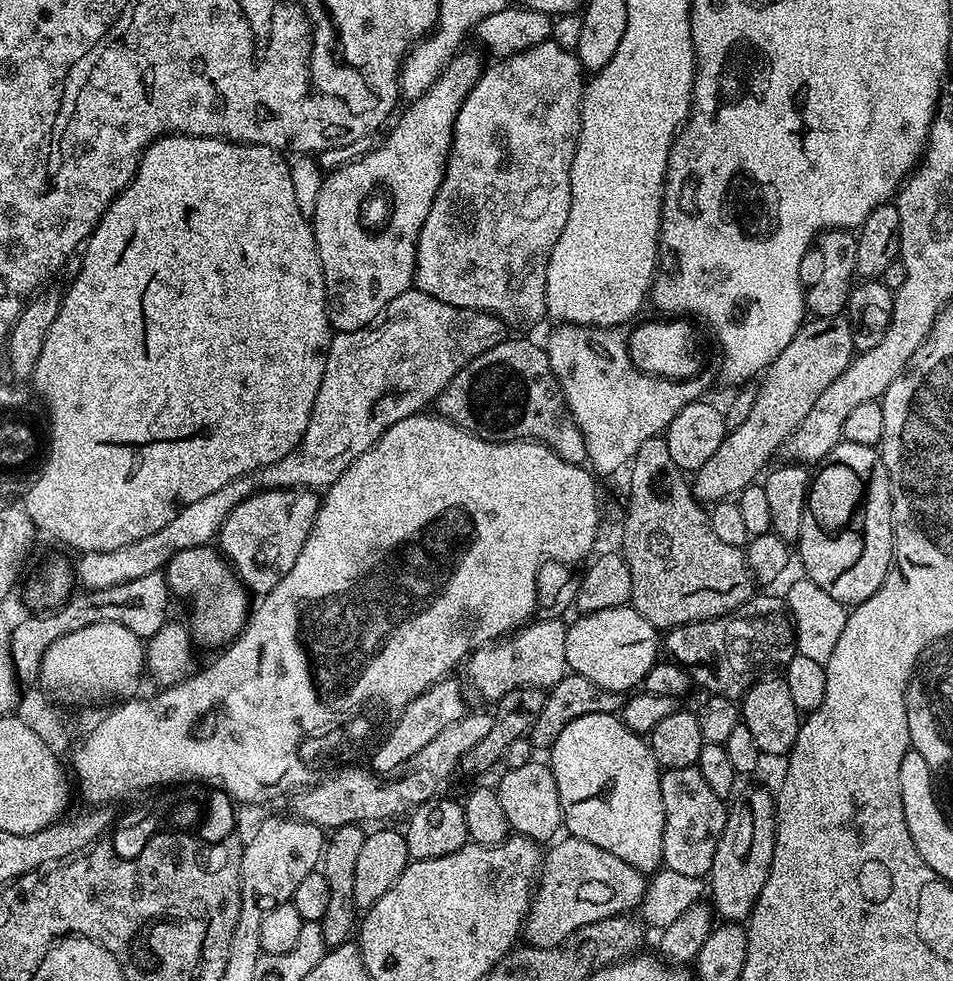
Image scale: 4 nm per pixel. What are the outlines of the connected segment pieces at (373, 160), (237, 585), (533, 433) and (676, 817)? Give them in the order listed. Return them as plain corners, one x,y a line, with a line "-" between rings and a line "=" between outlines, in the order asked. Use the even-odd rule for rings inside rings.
464,50
453,56
434,86
421,98
411,101
397,124
387,129
389,132
385,140
341,168
329,171
325,175
328,177
321,182
316,192
316,205
310,211
310,223
328,291
328,323
336,332
353,332
366,327
380,316
380,311
386,305
398,298
398,294
413,287
418,238
426,222
426,214
430,214
430,206
438,194
438,186
442,186
444,167
448,165
448,151
452,148
452,128
456,124
456,115
458,110
462,110
462,102
470,90
474,90
480,81
481,71
482,63
474,53
-
383,184
392,195
392,213
388,216
388,225
381,232
367,232
360,221
360,211
364,208
364,199
=
205,546
195,548
194,550
182,550
170,558
168,567
163,569
164,577
168,579
169,589
180,596
185,596
188,600
196,603
196,609
192,612
192,624
190,631
193,641
197,645
210,644
212,642
222,642
221,644
231,642
244,631
245,624
248,623
250,615
250,592
238,579
233,571
232,565
224,558
215,547
=
505,338
501,340
499,344
494,345
490,350
478,354
478,358
474,358
465,368
458,370
458,374
454,374
454,378
446,386
446,390
442,390
442,394
436,397
434,408
439,415
444,416
451,424
456,424
462,430
472,432
475,436
482,437
483,440
497,440
498,442
537,440
539,444
544,444
550,450
554,450
563,460
571,464
583,465
585,461
588,460
588,451
586,450
586,442
582,438
582,430
574,422
572,411
569,410
568,404
564,400
564,395
560,389
560,383
556,380
554,370
550,370
547,351
545,351
541,345
539,348
538,345
531,344
528,340
511,340
511,338
=
694,766
666,768
660,774
664,829
662,830
662,864
665,869
683,876
707,877
712,870
714,850
726,826
728,808
725,801
702,779

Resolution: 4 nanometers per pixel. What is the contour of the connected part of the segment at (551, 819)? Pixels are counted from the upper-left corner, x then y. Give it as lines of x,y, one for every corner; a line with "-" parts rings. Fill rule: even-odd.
533,758
517,769
507,769
504,774
500,784
495,785
495,790
498,802
502,802
502,811
506,814
509,829
515,835
527,836
530,840
551,841
557,835
555,832
561,831
564,823
562,802
558,798
558,782
551,767
547,763
539,764
539,759

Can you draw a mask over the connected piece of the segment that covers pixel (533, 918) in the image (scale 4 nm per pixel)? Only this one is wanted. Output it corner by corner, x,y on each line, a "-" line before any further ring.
570,835
563,839
557,839
553,848
543,853
540,879
522,929
526,940
528,936
527,943
534,948
558,946
590,922
631,913
644,899
645,873
630,866
630,862
622,862
622,858
614,858
602,846
594,846
594,842

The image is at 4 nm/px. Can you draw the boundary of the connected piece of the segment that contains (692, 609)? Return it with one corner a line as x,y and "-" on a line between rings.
663,435
642,442
635,460
631,461
631,472
632,477
628,480
628,513
624,516
624,548
622,547
624,561
630,566
631,607
658,630
667,630
725,616
752,599
754,577
748,566
745,549
721,542
714,530
710,530
705,505
692,495
685,473
680,471
674,458
670,458
670,450

